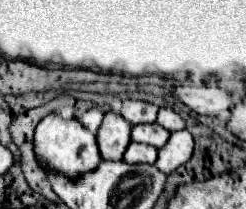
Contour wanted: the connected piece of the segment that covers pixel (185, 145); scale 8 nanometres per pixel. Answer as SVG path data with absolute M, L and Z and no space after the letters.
M183 128L177 132L171 132L171 138L163 148L159 148L157 156L157 168L171 174L181 164L185 164L193 154L193 136Z

